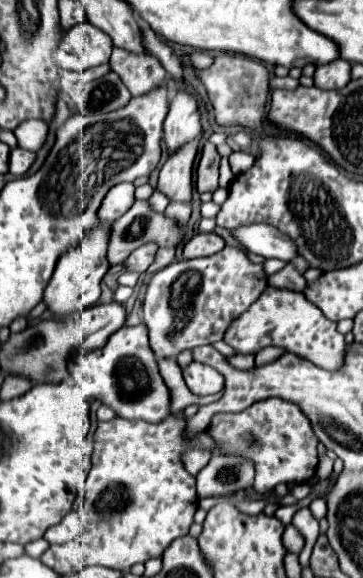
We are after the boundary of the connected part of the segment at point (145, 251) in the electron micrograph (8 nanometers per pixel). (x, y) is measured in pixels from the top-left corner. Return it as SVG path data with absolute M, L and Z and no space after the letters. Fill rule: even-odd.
M146 244L146 246L140 246L136 248L124 262L126 270L132 270L132 272L146 272L148 266L154 262L154 256L156 256L156 246L154 244Z

